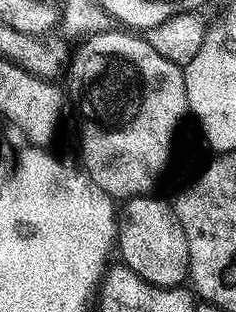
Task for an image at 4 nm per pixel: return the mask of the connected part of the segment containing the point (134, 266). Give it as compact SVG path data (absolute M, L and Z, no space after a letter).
M156 195L125 200L117 212L116 249L128 269L154 286L177 288L187 280L189 248L175 206L169 200L158 199Z

